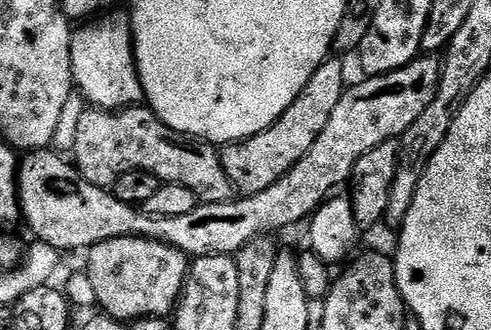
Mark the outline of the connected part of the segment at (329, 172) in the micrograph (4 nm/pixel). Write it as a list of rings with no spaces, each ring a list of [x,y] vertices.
[[[421,54],[406,66],[402,66],[393,72],[387,72],[384,76],[369,76],[361,79],[361,84],[345,87],[342,94],[342,102],[330,114],[330,122],[318,134],[318,142],[310,146],[306,158],[302,158],[287,172],[274,186],[262,190],[262,194],[253,196],[240,196],[222,202],[221,204],[197,203],[190,214],[181,214],[179,218],[156,218],[147,216],[139,207],[118,202],[116,195],[106,188],[99,188],[86,178],[76,168],[75,163],[68,164],[63,155],[55,150],[41,150],[27,153],[18,164],[18,191],[20,194],[20,210],[23,223],[28,223],[30,231],[36,235],[35,239],[41,244],[49,244],[52,248],[67,254],[75,248],[87,250],[98,242],[106,242],[110,238],[122,238],[123,236],[145,236],[151,240],[161,240],[164,244],[174,246],[179,252],[189,258],[197,256],[232,256],[246,242],[250,242],[255,236],[276,234],[279,228],[292,228],[295,224],[303,225],[311,217],[312,213],[333,195],[339,184],[347,185],[352,179],[352,167],[366,154],[366,150],[374,150],[374,146],[382,146],[382,142],[395,140],[404,135],[418,114],[430,106],[430,102],[436,93],[436,87],[440,81],[440,69],[442,60],[436,54]]]

